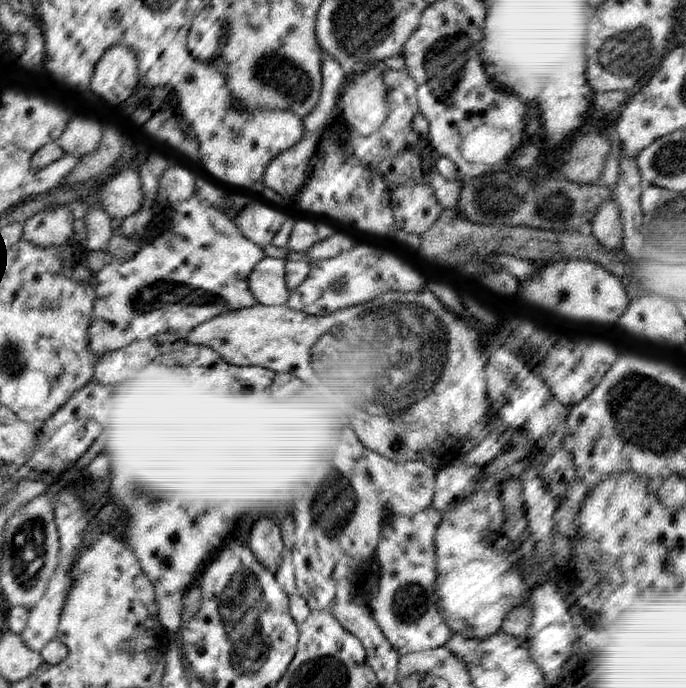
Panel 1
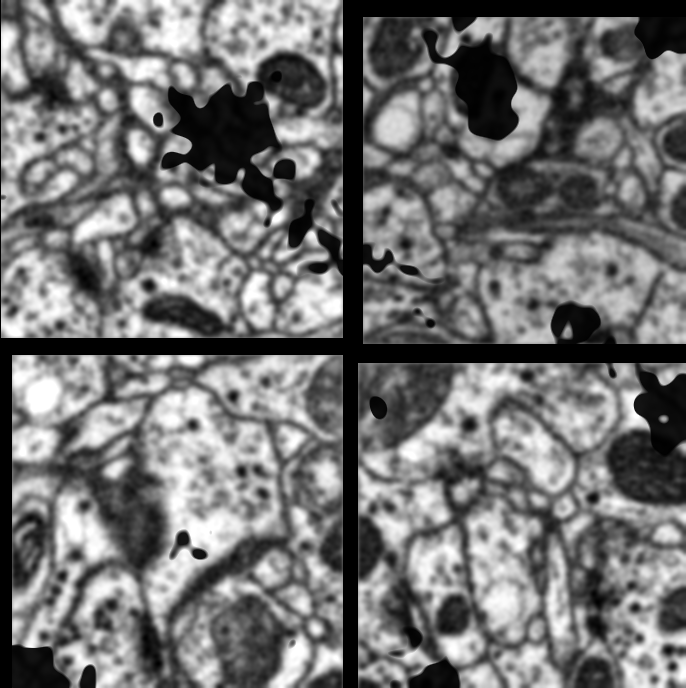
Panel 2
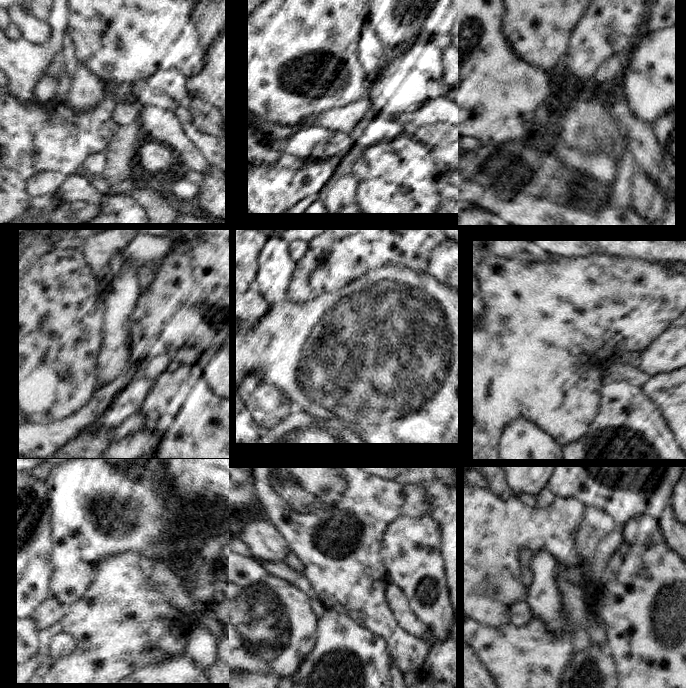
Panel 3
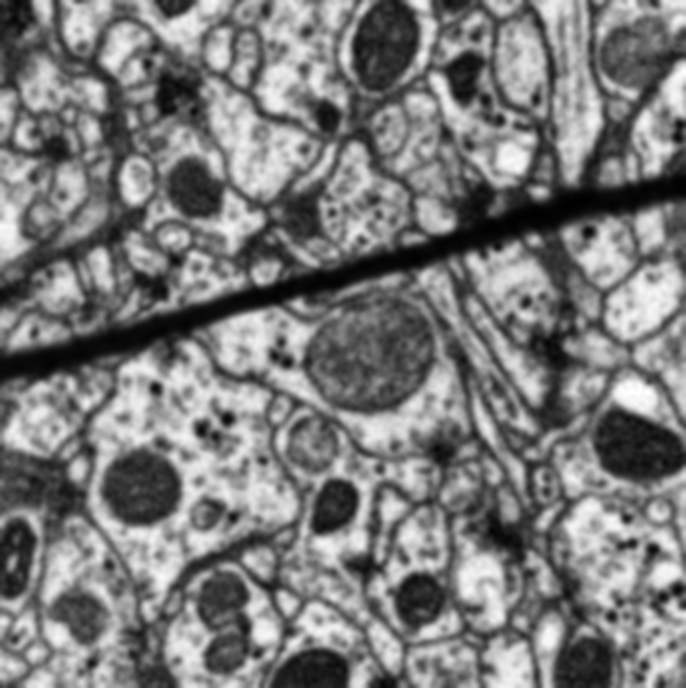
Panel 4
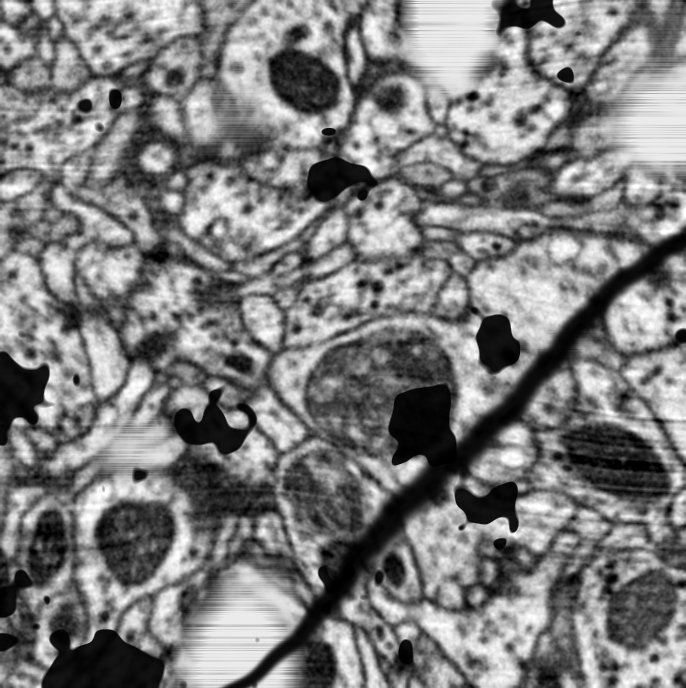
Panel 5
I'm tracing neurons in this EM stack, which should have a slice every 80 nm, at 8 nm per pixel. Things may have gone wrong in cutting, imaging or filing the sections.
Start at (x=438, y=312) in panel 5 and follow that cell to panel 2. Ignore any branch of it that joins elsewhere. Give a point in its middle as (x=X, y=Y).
(x=467, y=319)

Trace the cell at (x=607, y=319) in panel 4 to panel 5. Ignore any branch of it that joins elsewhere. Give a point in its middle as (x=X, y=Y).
(x=658, y=293)

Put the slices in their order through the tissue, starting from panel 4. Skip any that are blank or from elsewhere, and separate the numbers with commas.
4, 1, 2, 3, 5

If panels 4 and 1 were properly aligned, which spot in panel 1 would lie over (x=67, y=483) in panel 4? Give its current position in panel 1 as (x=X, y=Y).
(x=81, y=496)

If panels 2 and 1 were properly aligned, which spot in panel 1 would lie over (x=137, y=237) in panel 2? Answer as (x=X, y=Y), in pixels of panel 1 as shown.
(x=137, y=221)

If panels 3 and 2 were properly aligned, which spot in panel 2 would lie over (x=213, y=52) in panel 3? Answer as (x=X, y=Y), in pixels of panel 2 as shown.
(x=209, y=33)

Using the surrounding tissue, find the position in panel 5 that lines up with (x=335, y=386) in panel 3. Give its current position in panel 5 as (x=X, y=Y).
(x=338, y=417)

